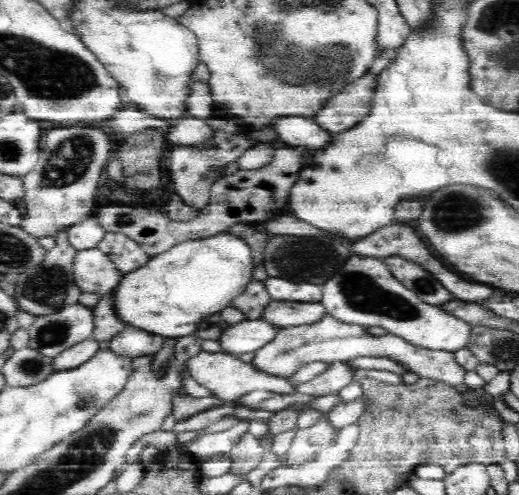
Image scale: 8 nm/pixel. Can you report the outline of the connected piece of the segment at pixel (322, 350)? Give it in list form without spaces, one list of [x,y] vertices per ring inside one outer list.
[[[327,314],[322,320],[314,324],[302,324],[302,326],[288,326],[280,328],[276,339],[266,347],[254,352],[255,358],[252,361],[258,370],[266,371],[270,375],[289,377],[298,367],[314,361],[352,361],[359,357],[385,357],[394,362],[404,365],[407,370],[418,374],[419,378],[432,378],[440,383],[450,386],[462,384],[466,370],[456,363],[455,355],[452,352],[430,350],[406,343],[402,338],[387,333],[384,336],[370,336],[366,326],[359,324],[346,324],[340,322]]]

